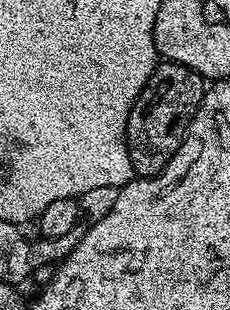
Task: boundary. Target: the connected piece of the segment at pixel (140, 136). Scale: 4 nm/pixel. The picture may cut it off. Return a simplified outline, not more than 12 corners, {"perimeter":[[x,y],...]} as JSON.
{"perimeter":[[157,63],[126,126],[137,177],[159,176],[206,91]]}

